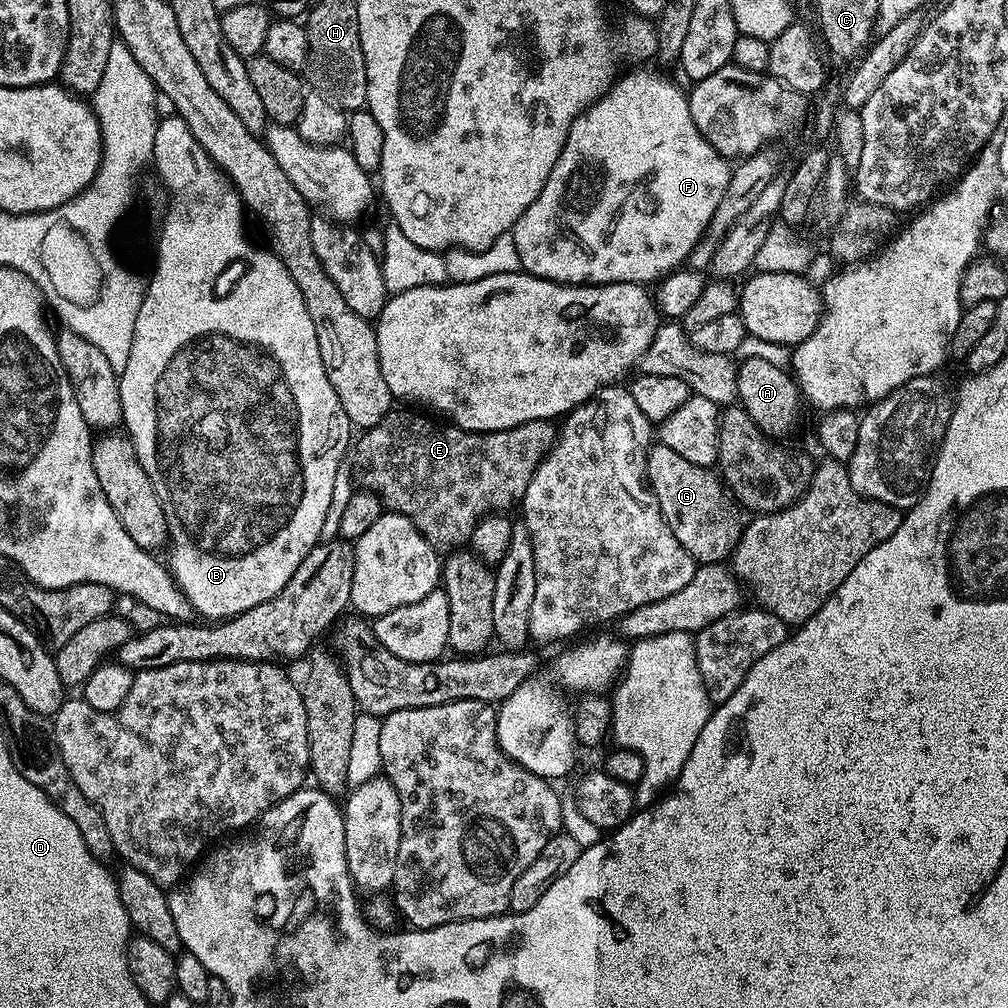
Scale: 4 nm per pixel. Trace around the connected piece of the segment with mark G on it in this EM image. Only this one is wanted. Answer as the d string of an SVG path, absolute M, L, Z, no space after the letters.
M656 442L648 449L644 474L666 526L670 526L674 538L678 538L680 545L691 554L697 565L727 561L740 538L742 528L724 509L725 489L717 473L702 466L694 466L694 462L686 462L686 458L674 454L670 446Z

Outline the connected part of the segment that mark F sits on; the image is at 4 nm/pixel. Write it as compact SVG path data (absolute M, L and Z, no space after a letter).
M638 66L633 72L628 72L624 77L613 79L611 87L599 99L570 126L570 134L566 134L566 146L562 146L562 154L558 154L558 162L554 162L554 170L550 170L550 178L546 178L546 186L542 186L542 194L530 202L526 214L518 218L511 233L514 238L514 246L518 246L518 258L523 271L537 276L543 280L552 280L555 284L617 284L618 282L630 282L631 284L651 285L659 282L669 272L676 271L691 257L696 243L705 236L708 223L714 218L714 212L718 210L718 204L722 202L722 194L726 194L726 186L730 182L730 174L733 165L726 157L694 126L694 118L690 114L688 97L685 89L680 89L668 76L660 72L651 72L648 66Z

